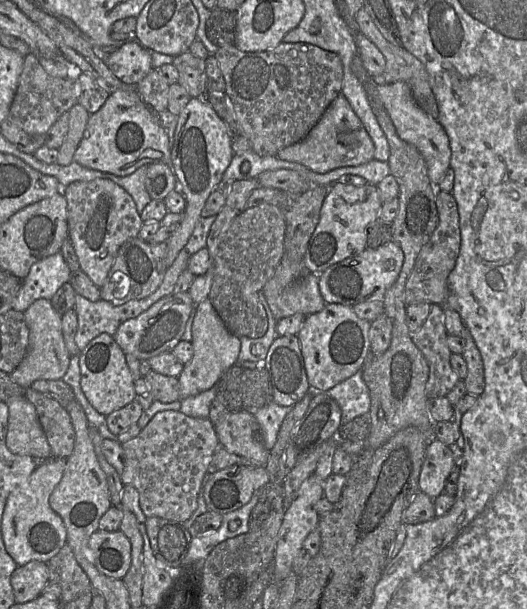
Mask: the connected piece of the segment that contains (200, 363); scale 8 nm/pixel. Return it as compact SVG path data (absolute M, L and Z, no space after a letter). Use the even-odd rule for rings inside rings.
M208 298L195 307L191 341L194 354L178 377L180 400L213 388L221 375L236 363L241 348L239 338L226 328Z

